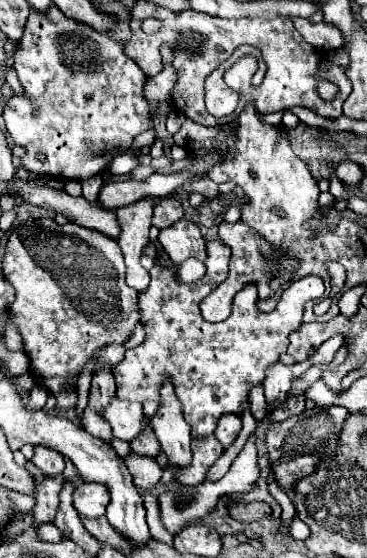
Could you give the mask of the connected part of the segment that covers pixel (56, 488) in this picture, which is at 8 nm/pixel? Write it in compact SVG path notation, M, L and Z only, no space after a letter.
M31 461L27 463L27 469L37 479L37 491L35 491L37 505L33 507L33 519L37 521L37 525L41 525L41 523L53 523L53 517L57 515L61 485L65 483L65 479L61 475L57 475L57 477L45 477Z

